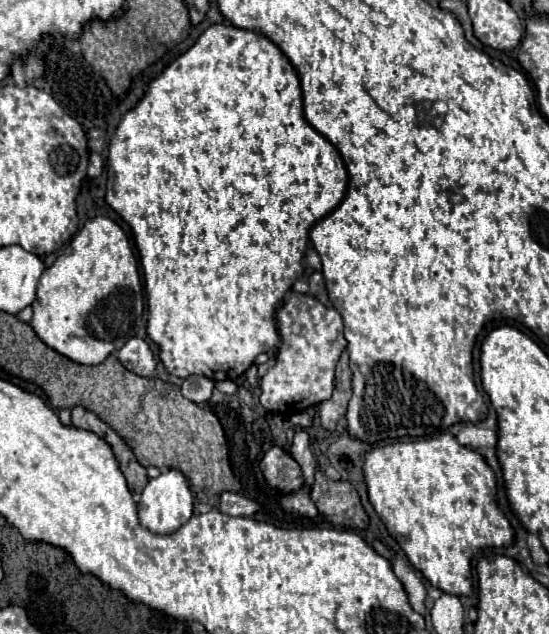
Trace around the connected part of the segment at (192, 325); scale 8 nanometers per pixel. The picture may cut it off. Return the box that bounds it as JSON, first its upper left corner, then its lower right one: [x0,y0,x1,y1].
[105,24,348,380]

